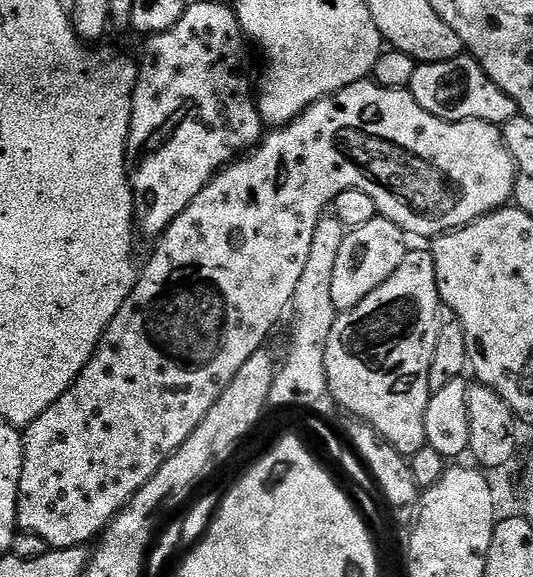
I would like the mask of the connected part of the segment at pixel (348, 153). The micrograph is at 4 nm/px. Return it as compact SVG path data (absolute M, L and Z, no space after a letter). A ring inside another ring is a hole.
M374 80L355 82L346 88L342 88L336 94L329 94L327 98L320 98L317 102L312 103L299 118L289 122L287 126L282 126L265 133L262 141L255 147L254 152L241 157L239 160L233 161L231 164L225 166L220 173L213 176L210 180L210 184L206 184L206 188L202 188L202 192L198 192L198 196L194 196L192 203L168 225L168 229L160 235L158 241L155 243L155 246L157 246L156 251L152 254L152 259L150 259L145 266L143 263L142 269L139 271L136 279L136 286L130 292L126 304L122 304L122 308L118 308L118 316L114 316L114 320L110 320L110 324L104 333L103 340L98 344L94 356L84 365L83 372L77 376L72 387L70 387L57 402L50 404L50 408L46 408L46 412L42 412L42 416L38 416L38 420L31 422L23 431L24 463L22 464L22 476L20 477L20 495L18 496L18 504L16 505L16 525L21 531L42 536L42 540L46 540L46 544L53 550L65 550L66 548L74 548L75 546L88 546L89 543L91 543L91 538L96 540L103 535L104 529L116 519L116 515L128 505L128 501L152 479L158 472L158 468L162 468L164 461L167 460L175 450L182 448L182 444L186 444L186 440L190 440L194 428L198 428L198 424L202 424L202 420L206 420L210 408L214 408L214 404L218 404L222 392L226 392L226 388L234 380L234 376L238 376L242 364L246 364L246 360L250 360L250 356L254 356L254 352L265 349L266 343L264 343L264 341L271 336L272 329L279 324L280 317L283 316L284 310L286 314L286 311L292 305L292 297L298 288L298 280L302 276L302 271L306 268L306 259L310 256L310 244L314 241L314 228L320 223L321 218L325 217L326 211L329 209L333 200L347 190L366 192L370 196L370 200L374 200L377 215L386 220L390 220L394 224L398 224L398 228L404 231L405 235L412 236L412 234L417 234L420 238L435 240L442 234L451 234L452 231L460 230L464 226L469 226L472 222L477 222L479 218L484 218L486 215L493 214L494 211L502 210L505 206L509 205L509 203L513 201L516 192L516 165L510 156L508 145L504 142L504 131L501 127L490 124L489 122L483 122L482 120L447 122L438 116L434 116L430 112L426 112L426 108L422 108L418 104L418 100L414 100L411 89L391 90L385 86L380 86Z

